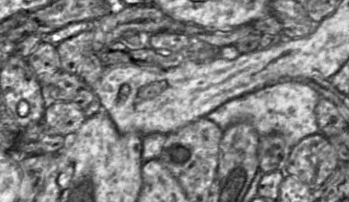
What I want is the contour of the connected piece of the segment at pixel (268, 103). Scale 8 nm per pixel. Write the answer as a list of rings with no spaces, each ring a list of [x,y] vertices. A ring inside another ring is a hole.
[[[280,81],[243,96],[225,102],[206,118],[216,123],[223,131],[238,122],[249,122],[259,136],[281,135],[293,147],[303,138],[319,133],[315,108],[321,95],[310,86],[295,81]]]

